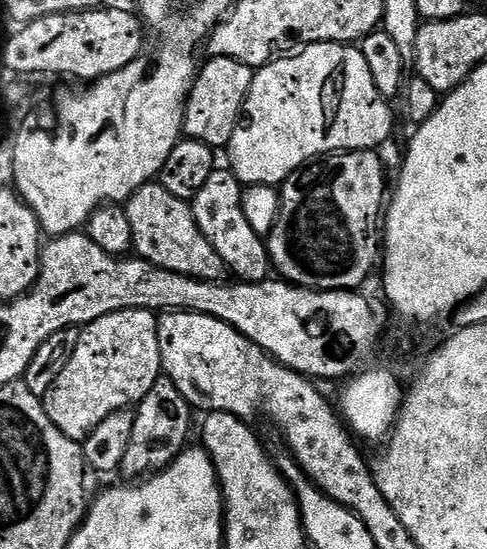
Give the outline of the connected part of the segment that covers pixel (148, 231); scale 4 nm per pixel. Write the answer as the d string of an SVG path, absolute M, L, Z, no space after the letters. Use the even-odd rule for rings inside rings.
M147 183L133 193L124 208L132 225L133 252L142 260L200 281L216 281L223 276L220 255L216 255L212 243L204 239L190 210L190 202L176 199L161 183Z

